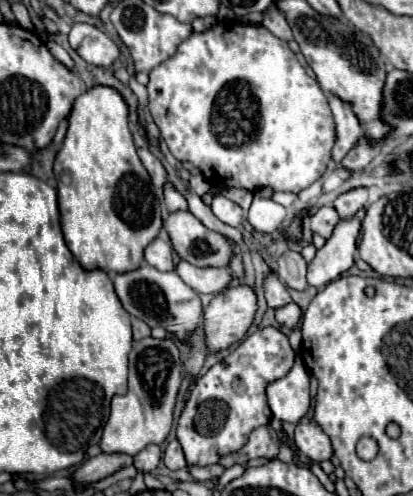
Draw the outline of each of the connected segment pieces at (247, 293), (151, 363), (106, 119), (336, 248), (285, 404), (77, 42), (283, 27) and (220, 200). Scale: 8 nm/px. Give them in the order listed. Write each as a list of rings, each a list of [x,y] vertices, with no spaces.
[[[247,284],[231,286],[217,294],[205,308],[207,346],[225,350],[245,338],[257,312],[255,290]]]
[[[145,338],[133,344],[129,354],[129,390],[111,400],[111,414],[103,428],[101,452],[105,454],[139,454],[149,444],[161,444],[173,424],[173,406],[181,384],[181,358],[171,338]]]
[[[107,86],[81,94],[53,166],[63,238],[83,270],[125,274],[143,264],[143,250],[163,228],[163,210],[143,168],[127,122],[127,104]]]
[[[359,212],[353,220],[337,224],[331,238],[325,242],[321,250],[317,250],[317,256],[309,264],[307,270],[309,286],[321,288],[339,278],[339,274],[347,272],[355,264],[353,256],[357,250],[357,236],[363,216],[365,214]]]
[[[301,356],[295,358],[293,368],[283,378],[267,384],[265,394],[271,414],[279,422],[297,424],[309,412],[309,370]]]
[[[73,24],[69,32],[71,48],[89,64],[111,66],[119,58],[117,44],[99,28],[91,24]]]
[[[271,2],[271,6],[263,12],[263,22],[261,22],[269,32],[273,32],[277,38],[281,40],[291,40],[291,28],[285,20],[285,14],[277,8],[275,2]]]
[[[221,194],[213,196],[211,210],[213,210],[213,214],[215,214],[223,224],[229,224],[229,226],[235,226],[235,228],[237,228],[237,226],[241,226],[241,222],[243,222],[243,210],[241,210],[235,202],[227,200],[227,198],[221,196]]]

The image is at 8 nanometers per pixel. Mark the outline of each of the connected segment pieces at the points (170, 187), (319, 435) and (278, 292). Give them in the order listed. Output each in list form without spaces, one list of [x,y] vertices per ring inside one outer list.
[[[167,182],[163,186],[163,198],[167,204],[169,212],[179,212],[179,210],[187,210],[187,200],[183,198],[183,194],[175,188],[173,182]]]
[[[299,422],[293,434],[293,442],[297,450],[311,462],[329,460],[333,456],[331,440],[323,434],[323,430],[315,422]]]
[[[269,274],[269,278],[265,280],[265,298],[267,298],[269,308],[273,308],[273,310],[291,302],[287,288],[279,282],[279,278],[275,274]]]

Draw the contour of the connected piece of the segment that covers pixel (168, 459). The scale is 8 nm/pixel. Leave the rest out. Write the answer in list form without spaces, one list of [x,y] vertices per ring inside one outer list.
[[[175,438],[167,444],[165,454],[163,454],[163,462],[165,462],[165,466],[169,470],[181,470],[181,468],[187,466],[185,456],[183,456],[183,450],[181,450],[181,446],[179,446],[179,442]]]

